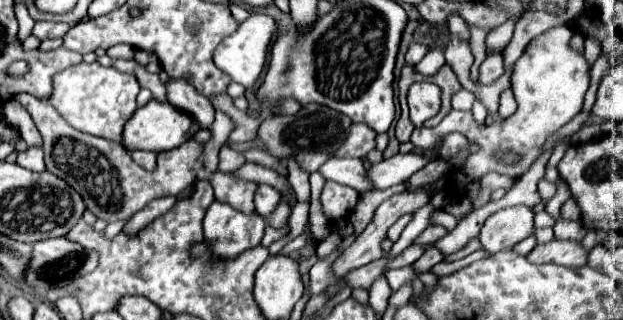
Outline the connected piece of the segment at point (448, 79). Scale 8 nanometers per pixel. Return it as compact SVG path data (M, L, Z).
M444 65L436 75L428 77L428 81L436 83L436 85L442 89L442 109L440 109L440 113L438 113L436 117L432 117L432 119L428 119L428 121L424 123L426 127L434 127L434 125L438 125L438 123L446 117L446 113L452 109L450 99L452 99L452 95L454 95L456 91L460 91L460 89L462 89L462 85L460 85L458 77L454 75L454 71L450 69L450 65Z

